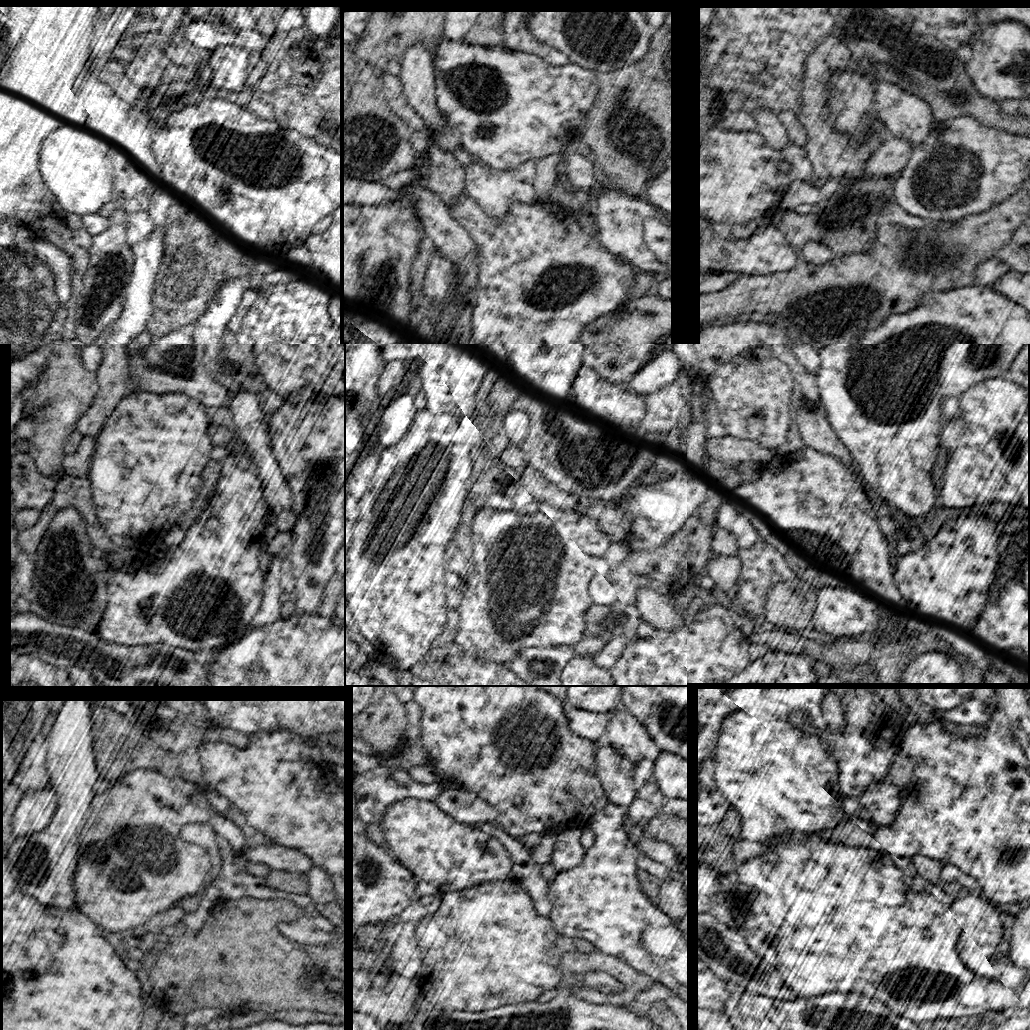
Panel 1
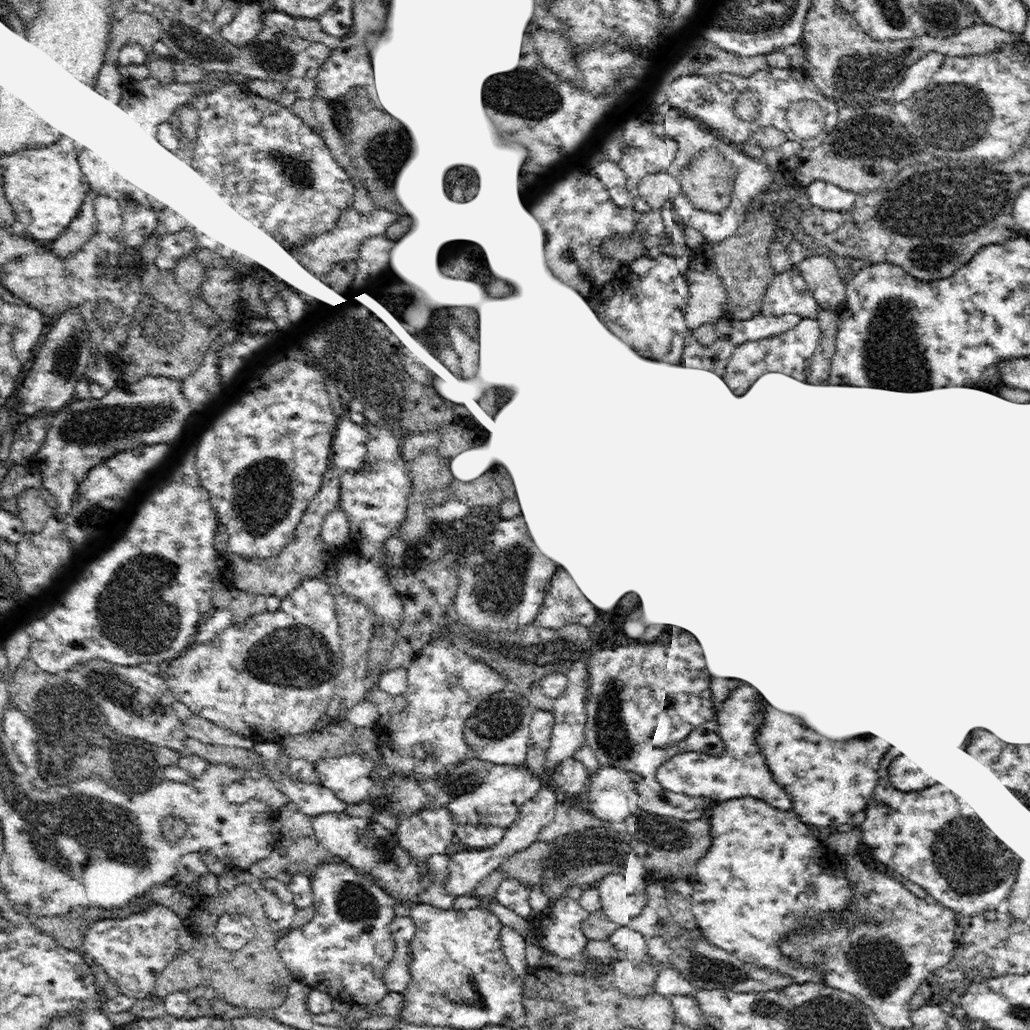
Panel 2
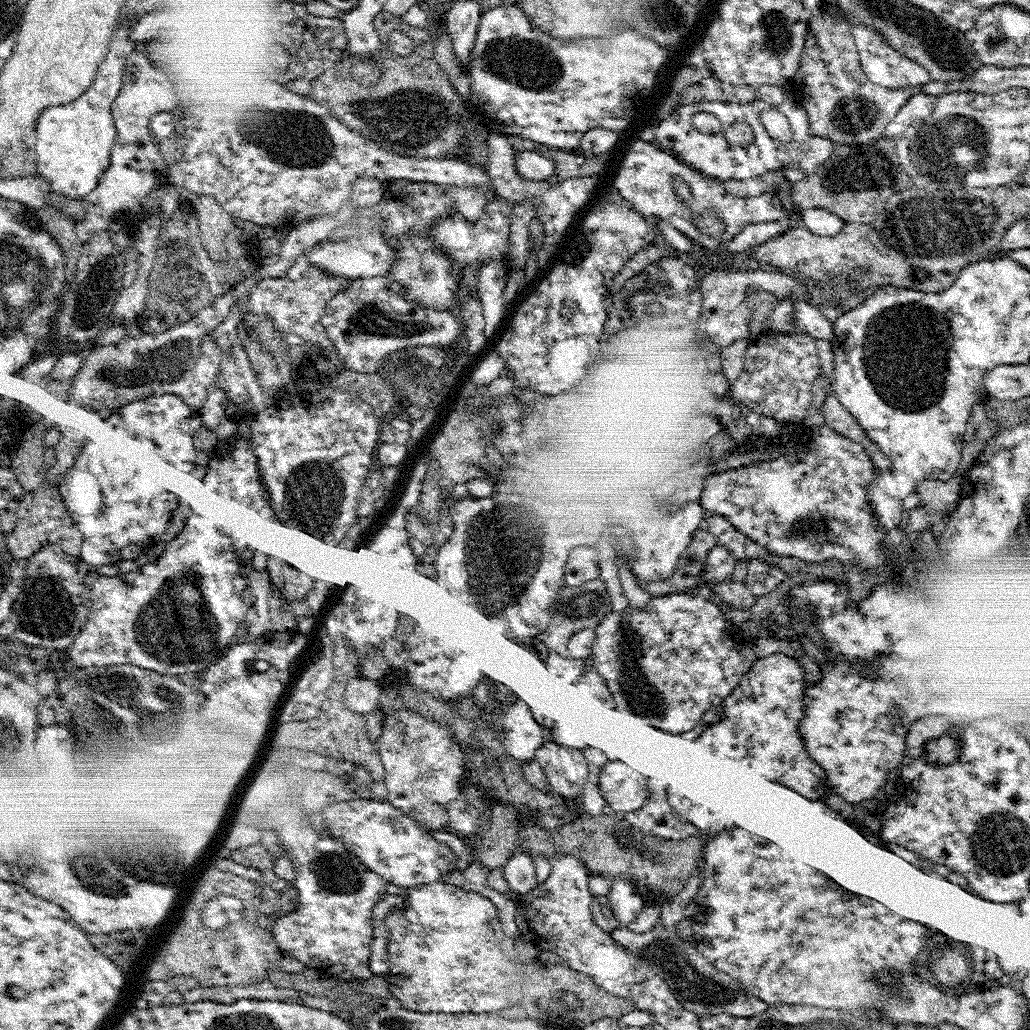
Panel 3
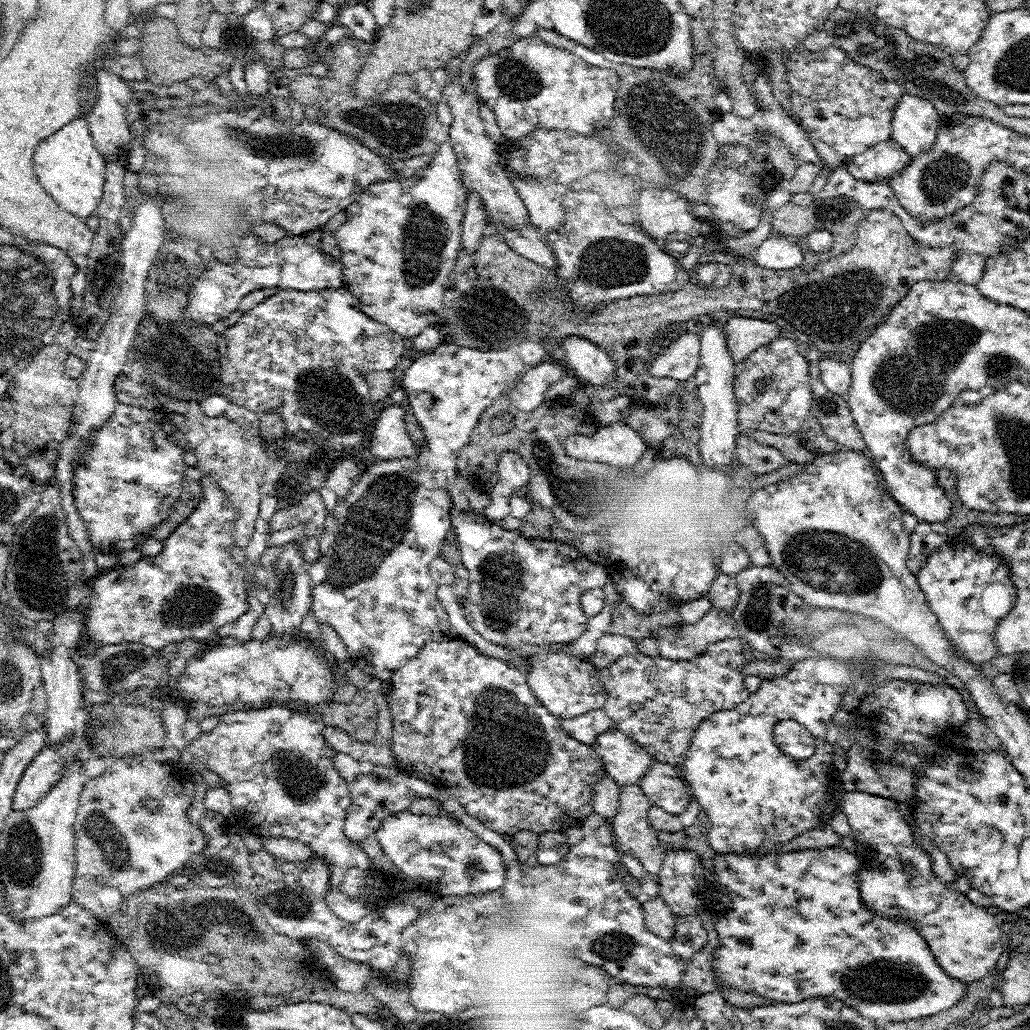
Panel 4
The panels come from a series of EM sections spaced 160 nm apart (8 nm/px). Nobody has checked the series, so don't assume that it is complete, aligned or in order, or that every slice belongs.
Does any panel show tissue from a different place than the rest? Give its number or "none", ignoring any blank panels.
none

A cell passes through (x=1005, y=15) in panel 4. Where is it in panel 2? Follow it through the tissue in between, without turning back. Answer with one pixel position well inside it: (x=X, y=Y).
(x=997, y=3)

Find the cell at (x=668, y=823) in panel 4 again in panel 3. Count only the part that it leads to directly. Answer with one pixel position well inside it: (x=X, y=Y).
(x=658, y=818)

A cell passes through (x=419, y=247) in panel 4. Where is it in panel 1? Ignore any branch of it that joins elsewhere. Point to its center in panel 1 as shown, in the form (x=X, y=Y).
(x=364, y=259)

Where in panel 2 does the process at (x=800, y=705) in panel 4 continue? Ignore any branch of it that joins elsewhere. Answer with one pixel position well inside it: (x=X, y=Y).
(x=742, y=771)

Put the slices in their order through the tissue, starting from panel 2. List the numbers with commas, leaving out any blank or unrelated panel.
2, 3, 1, 4

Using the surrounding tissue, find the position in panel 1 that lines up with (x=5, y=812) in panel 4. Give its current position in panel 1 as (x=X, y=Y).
(x=18, y=831)

